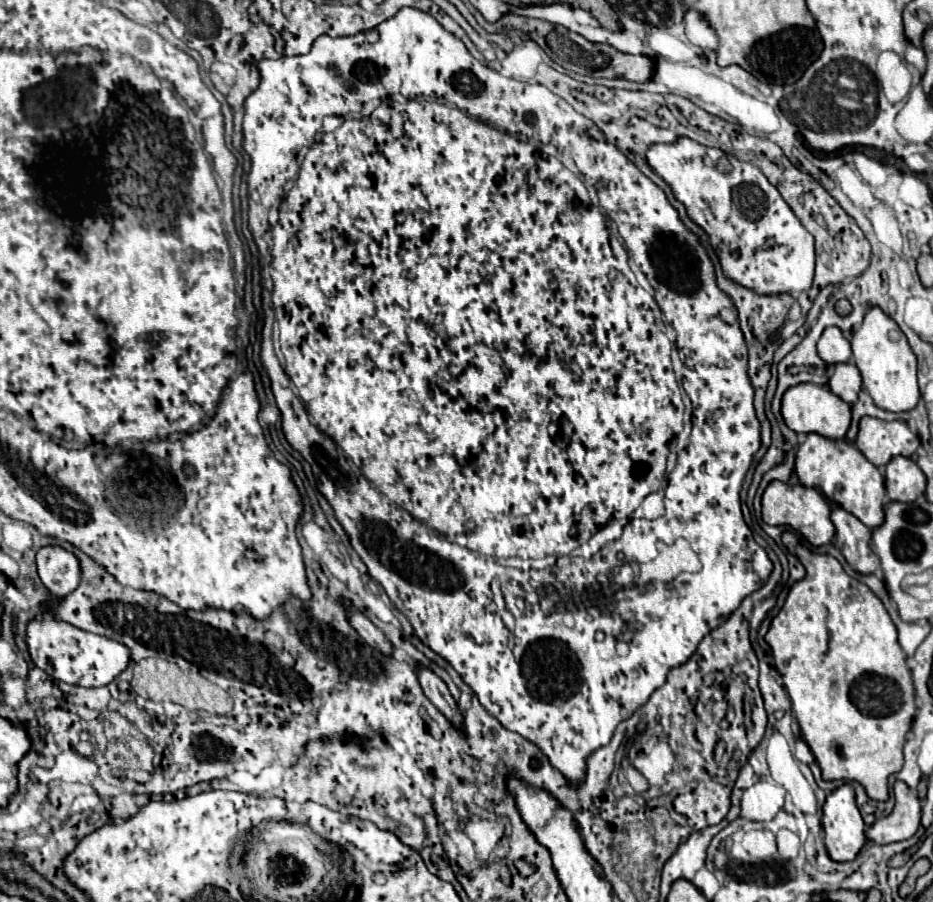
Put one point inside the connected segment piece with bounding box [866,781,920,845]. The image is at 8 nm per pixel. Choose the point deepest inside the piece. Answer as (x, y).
(903, 822)

